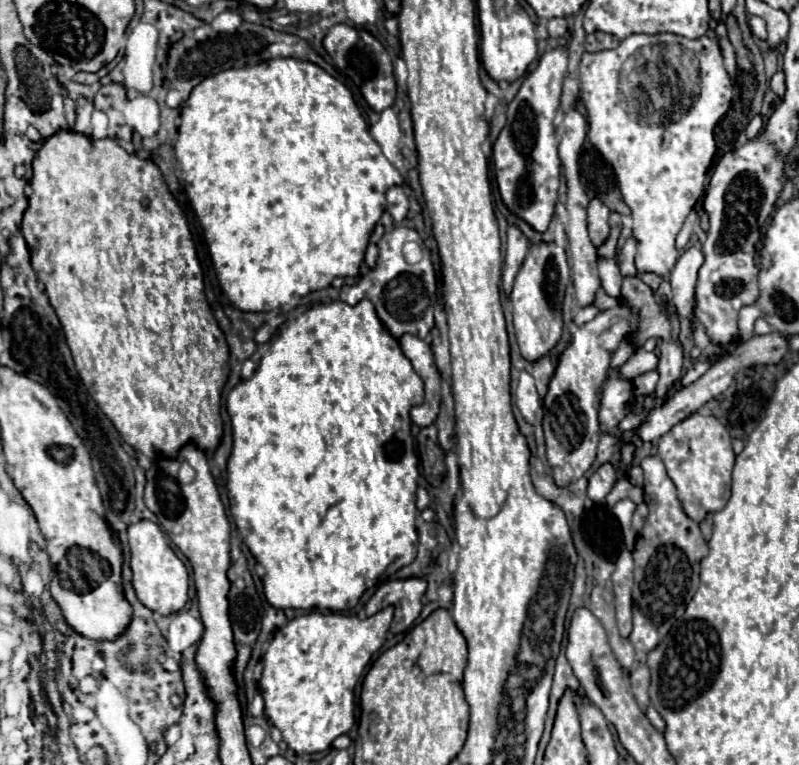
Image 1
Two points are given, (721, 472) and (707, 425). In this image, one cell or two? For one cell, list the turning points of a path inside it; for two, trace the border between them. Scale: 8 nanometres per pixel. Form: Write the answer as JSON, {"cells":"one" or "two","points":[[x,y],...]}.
{"cells":"one","points":[[718,448]]}

